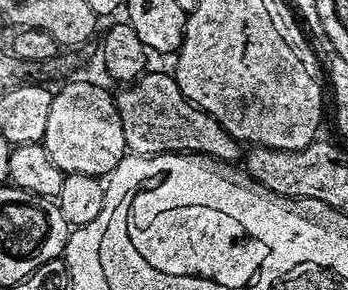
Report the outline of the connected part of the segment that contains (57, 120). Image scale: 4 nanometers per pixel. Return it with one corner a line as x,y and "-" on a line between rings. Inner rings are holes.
70,81
54,93
44,139
40,143
64,175
79,173
105,178
118,168
128,153
117,100
108,90
90,81

